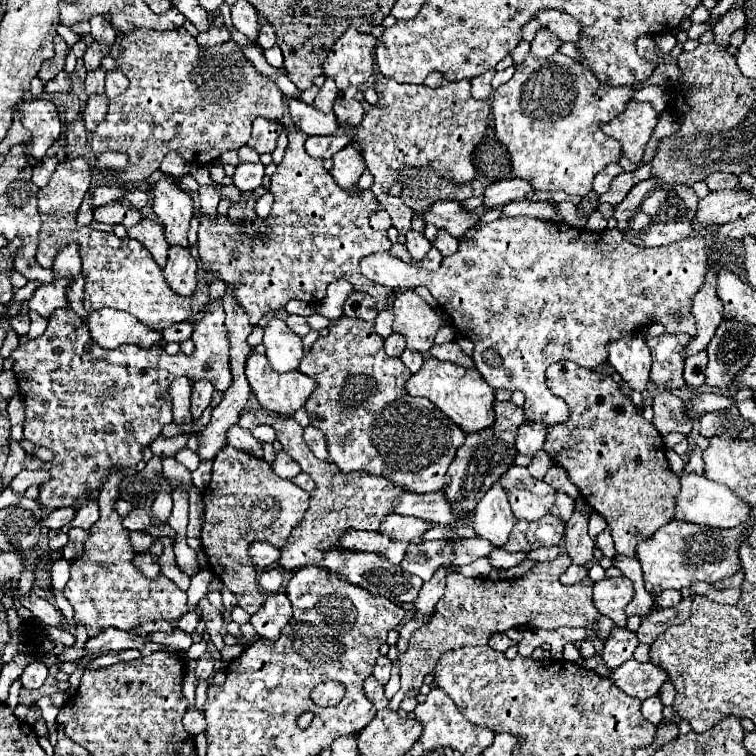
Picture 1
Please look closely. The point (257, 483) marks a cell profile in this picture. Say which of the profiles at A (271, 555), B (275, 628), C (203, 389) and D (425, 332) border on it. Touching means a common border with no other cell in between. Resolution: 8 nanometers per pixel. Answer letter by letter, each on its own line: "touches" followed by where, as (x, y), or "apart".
A: touches (266, 542)
B: touches (260, 605)
C: apart
D: apart

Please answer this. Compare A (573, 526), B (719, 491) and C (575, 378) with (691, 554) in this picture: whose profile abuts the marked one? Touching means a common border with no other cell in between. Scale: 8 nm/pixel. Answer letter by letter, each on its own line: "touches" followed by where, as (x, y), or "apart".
A: apart
B: touches (706, 525)
C: touches (649, 535)

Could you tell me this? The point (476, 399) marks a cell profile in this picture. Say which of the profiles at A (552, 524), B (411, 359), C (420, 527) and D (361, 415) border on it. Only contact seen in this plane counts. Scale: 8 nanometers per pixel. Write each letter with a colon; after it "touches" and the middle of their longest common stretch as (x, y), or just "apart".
A: apart
B: touches (420, 367)
C: apart
D: touches (434, 404)

